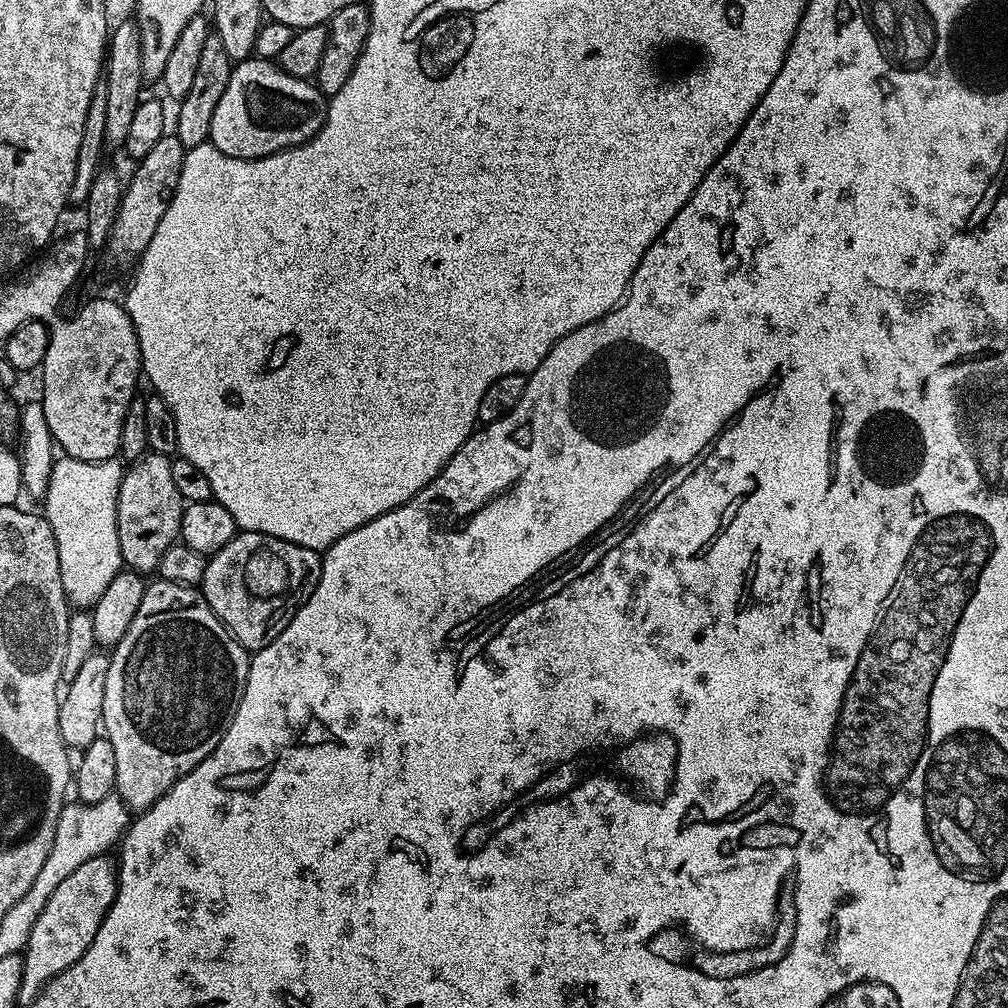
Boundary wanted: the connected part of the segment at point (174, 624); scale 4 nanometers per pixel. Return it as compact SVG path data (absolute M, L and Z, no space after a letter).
M159 578L153 580L153 584L151 581L144 589L142 606L138 606L138 614L134 614L134 622L130 622L130 630L126 630L126 634L122 634L122 638L111 649L110 670L106 674L106 694L102 694L102 714L104 715L102 732L107 736L110 746L114 746L114 758L118 758L115 793L124 800L126 808L136 814L144 812L154 802L158 802L158 798L162 798L162 794L166 794L166 790L174 788L177 780L183 778L190 770L194 770L194 766L198 766L214 751L218 742L224 740L226 730L238 710L244 693L250 659L248 649L243 648L228 631L227 626L216 617L199 587L178 582L166 582Z

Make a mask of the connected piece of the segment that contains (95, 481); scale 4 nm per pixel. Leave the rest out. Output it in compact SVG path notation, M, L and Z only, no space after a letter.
M64 456L53 463L48 493L42 498L42 512L54 530L62 590L73 609L91 609L122 570L116 507L125 471L125 465L116 458L86 462Z

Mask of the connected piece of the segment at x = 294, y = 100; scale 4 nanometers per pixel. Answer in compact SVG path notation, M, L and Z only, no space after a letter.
M249 58L239 61L233 67L230 74L230 82L226 86L226 94L222 94L217 108L214 110L214 118L210 118L210 134L208 140L217 148L222 150L222 154L230 154L234 158L242 158L243 160L257 160L263 156L269 156L275 152L280 152L284 148L295 148L298 144L305 144L314 134L318 134L318 130L324 127L324 119L328 116L328 100L323 92L316 87L312 80L303 80L302 78L294 78L288 72L280 69L279 63L270 60L261 60L259 58Z

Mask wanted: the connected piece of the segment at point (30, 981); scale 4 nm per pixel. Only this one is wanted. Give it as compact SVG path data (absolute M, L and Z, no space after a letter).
M105 854L90 858L82 863L68 878L59 883L50 900L46 902L34 928L30 930L28 944L22 955L22 982L16 995L21 1005L31 1006L38 993L44 989L58 974L62 974L74 962L86 954L90 942L94 942L94 934L98 934L98 926L108 916L116 897L118 887L118 864L111 855Z

